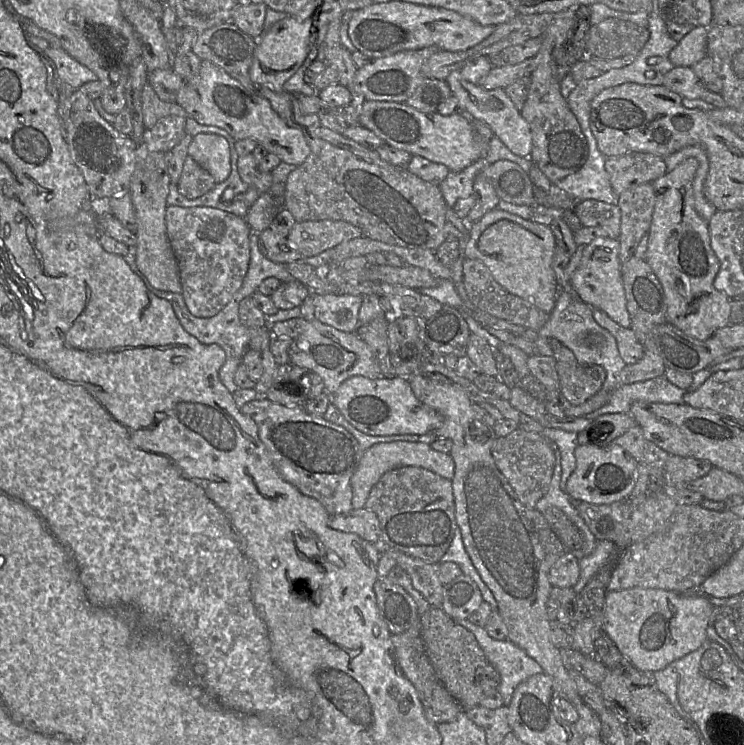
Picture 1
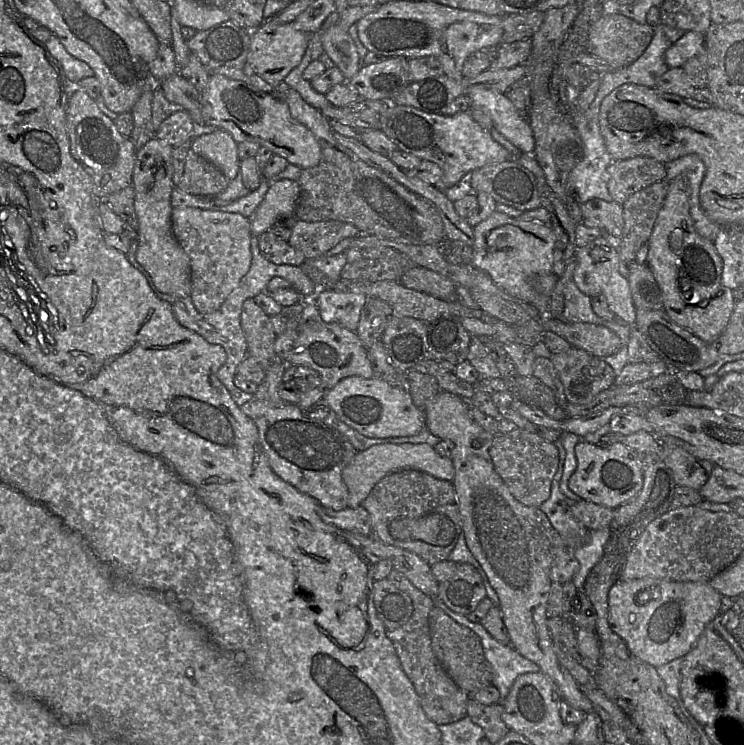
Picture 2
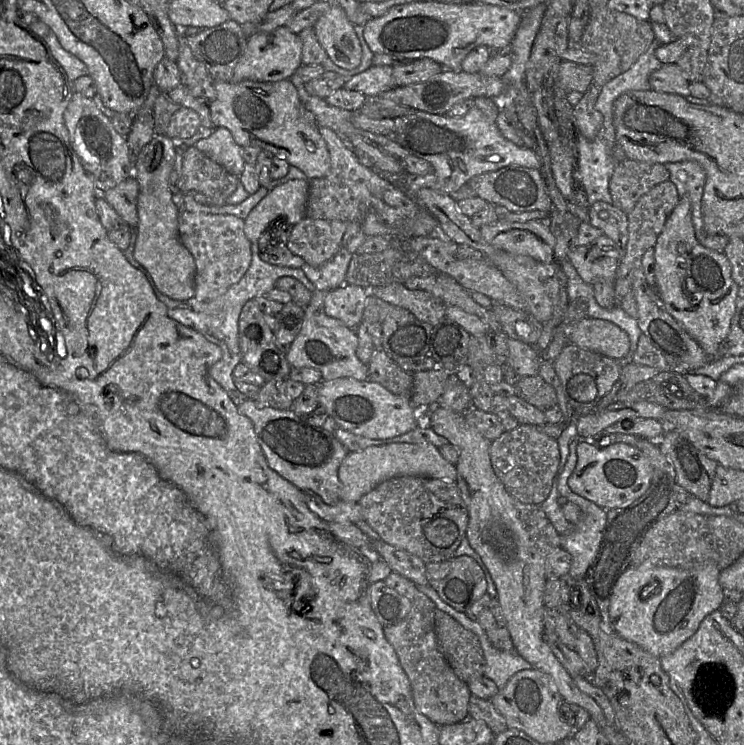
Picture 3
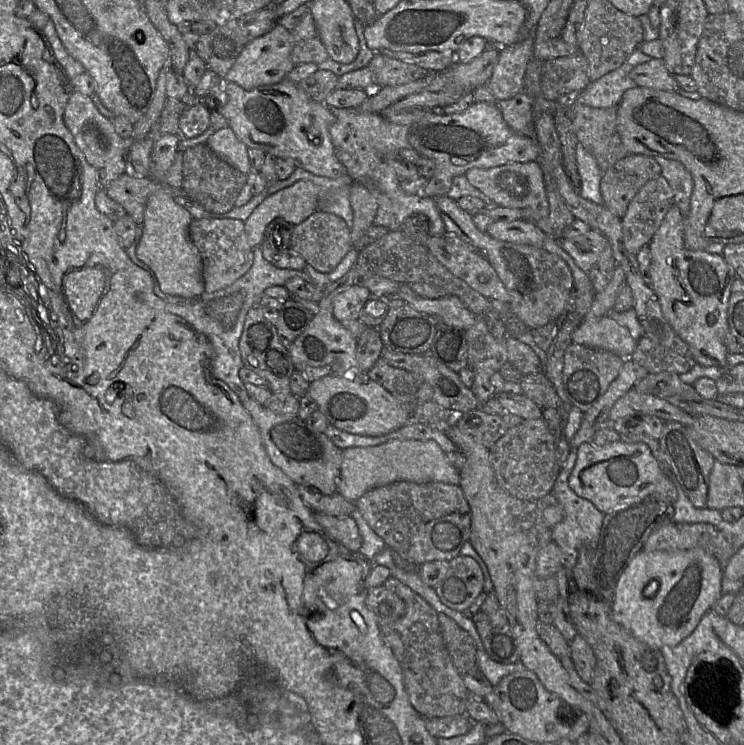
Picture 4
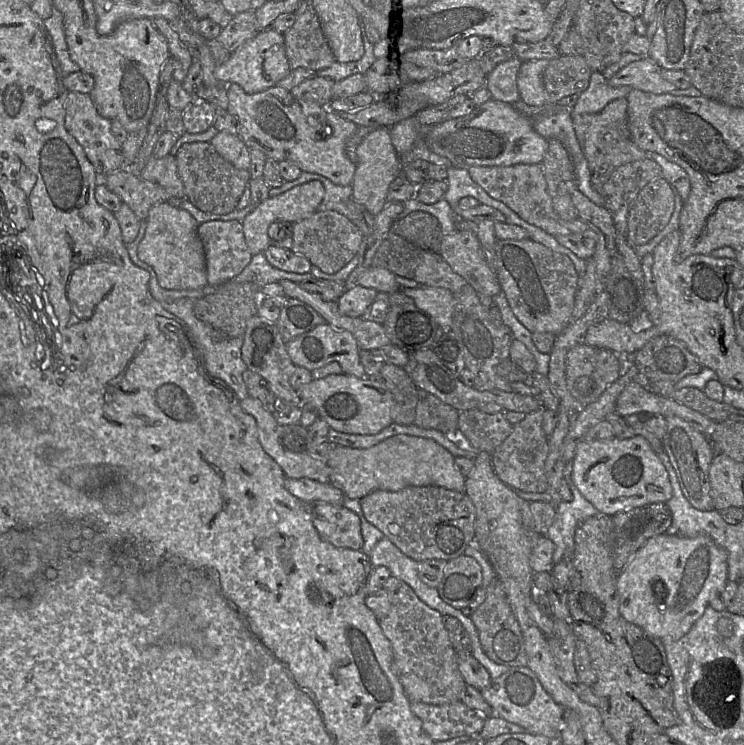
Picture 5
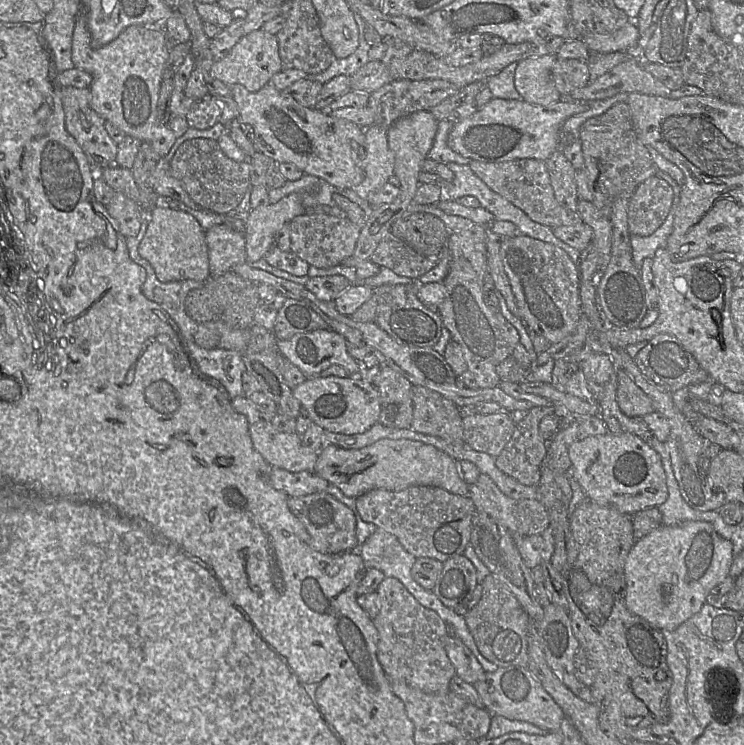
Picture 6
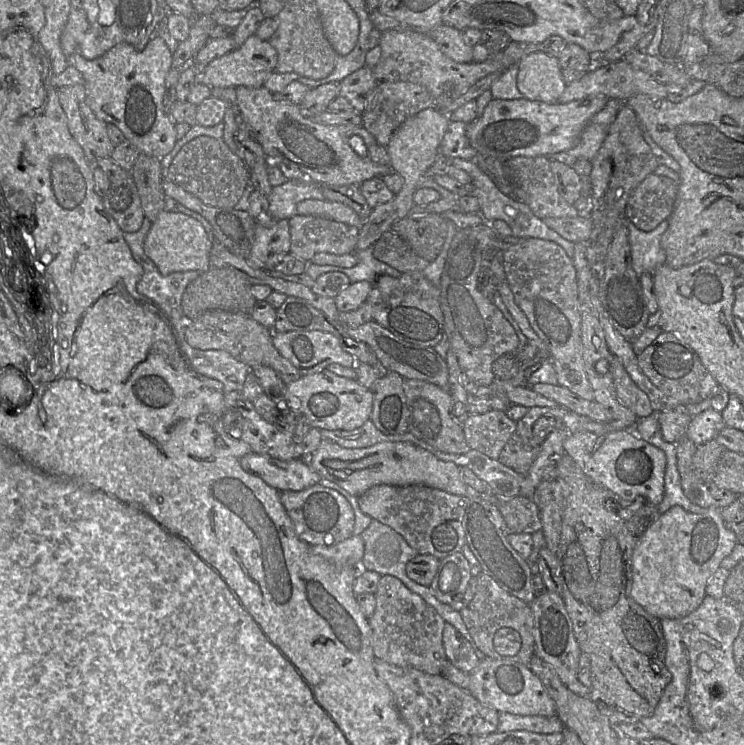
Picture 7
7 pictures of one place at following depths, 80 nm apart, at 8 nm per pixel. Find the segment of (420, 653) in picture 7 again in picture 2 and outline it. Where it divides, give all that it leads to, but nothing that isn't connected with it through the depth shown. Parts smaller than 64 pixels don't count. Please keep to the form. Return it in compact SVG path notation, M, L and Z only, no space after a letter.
M394 569L386 579L408 594L412 600L413 613L410 619L395 630L387 630L386 635L396 650L403 671L413 683L425 715L437 726L461 720L467 716L467 704L471 696L455 684L438 662L432 650L429 613L434 607L433 598L414 587L406 576Z

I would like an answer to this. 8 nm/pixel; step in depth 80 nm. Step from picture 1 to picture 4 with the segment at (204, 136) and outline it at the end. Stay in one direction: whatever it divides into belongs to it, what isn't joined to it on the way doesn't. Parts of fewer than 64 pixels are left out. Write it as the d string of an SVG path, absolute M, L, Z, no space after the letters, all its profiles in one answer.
M230 127L216 130L205 143L219 158L242 173L248 174L251 166L248 147L240 141Z

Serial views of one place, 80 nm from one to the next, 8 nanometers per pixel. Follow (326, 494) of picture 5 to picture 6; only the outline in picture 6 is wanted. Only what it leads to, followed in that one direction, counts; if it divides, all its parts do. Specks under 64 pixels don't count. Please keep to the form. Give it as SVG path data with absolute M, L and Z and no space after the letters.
M272 467L267 477L268 483L289 497L301 497L317 492L326 492L329 482L316 473L301 471L289 472Z

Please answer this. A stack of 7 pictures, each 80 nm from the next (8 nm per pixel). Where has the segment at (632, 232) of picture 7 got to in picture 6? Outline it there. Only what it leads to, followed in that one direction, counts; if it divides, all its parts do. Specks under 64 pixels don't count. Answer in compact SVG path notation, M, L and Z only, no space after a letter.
M657 172L658 177L667 181L674 191L673 205L664 223L650 236L631 235L630 242L634 264L641 268L644 259L654 257L659 248L667 247L667 241L674 228L675 214L680 203L681 185L670 176Z

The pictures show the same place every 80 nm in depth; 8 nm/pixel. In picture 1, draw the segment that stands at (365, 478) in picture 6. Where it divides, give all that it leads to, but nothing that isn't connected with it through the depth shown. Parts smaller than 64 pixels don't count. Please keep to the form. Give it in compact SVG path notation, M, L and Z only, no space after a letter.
M409 441L374 444L364 452L351 478L352 508L355 510L365 506L371 489L386 472L406 466L421 467L449 480L452 480L455 472L455 464L450 454L436 451L429 444Z

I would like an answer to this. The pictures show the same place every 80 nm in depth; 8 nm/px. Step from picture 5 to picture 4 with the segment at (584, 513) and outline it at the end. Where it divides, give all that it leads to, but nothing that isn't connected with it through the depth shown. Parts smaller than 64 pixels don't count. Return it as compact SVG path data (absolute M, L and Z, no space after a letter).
M571 449L552 488L552 493L558 501L557 505L561 505L563 508L562 520L551 528L552 541L555 542L561 550L561 565L569 569L575 566L579 551L582 547L591 547L596 550L605 515L599 511L593 503L579 497L569 487L568 479L575 466L576 459L576 450Z

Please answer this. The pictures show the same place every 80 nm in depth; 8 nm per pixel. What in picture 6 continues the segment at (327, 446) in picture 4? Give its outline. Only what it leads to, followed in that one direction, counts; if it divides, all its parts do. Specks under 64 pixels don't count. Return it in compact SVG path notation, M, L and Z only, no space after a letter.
M245 396L232 398L231 403L237 412L247 417L253 446L272 467L281 468L293 473L301 471L315 473L314 468L319 452L315 452L303 446L302 438L299 434L296 432L285 433L277 431L272 426L271 421L261 417L253 402Z

